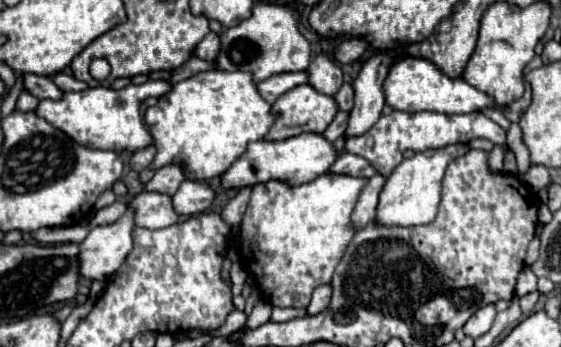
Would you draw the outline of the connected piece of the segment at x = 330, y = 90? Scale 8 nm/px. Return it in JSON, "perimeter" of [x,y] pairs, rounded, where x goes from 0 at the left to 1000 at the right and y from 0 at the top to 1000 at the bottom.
{"perimeter":[[[576,153],[565,159],[554,176],[547,210],[551,210],[551,245],[561,262],[576,268],[576,274],[594,280],[604,262],[604,251],[611,245],[611,210],[608,210],[604,187],[590,164],[583,164]]]}

